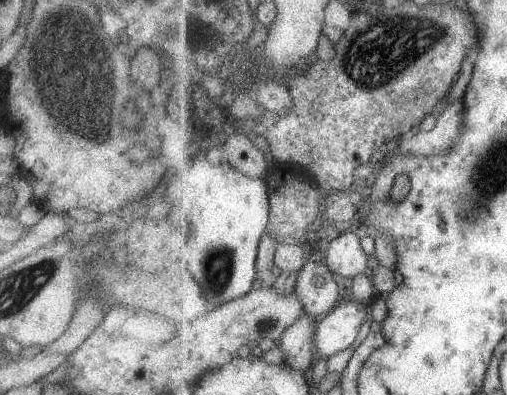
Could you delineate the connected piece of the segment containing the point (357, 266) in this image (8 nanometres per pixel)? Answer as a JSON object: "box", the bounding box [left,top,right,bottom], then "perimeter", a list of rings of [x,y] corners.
{"box":[326,225,371,284],"perimeter":[[[356,225],[330,243],[326,262],[338,277],[346,281],[346,284],[361,274],[371,279],[370,255],[361,244],[363,235],[362,227]]]}

